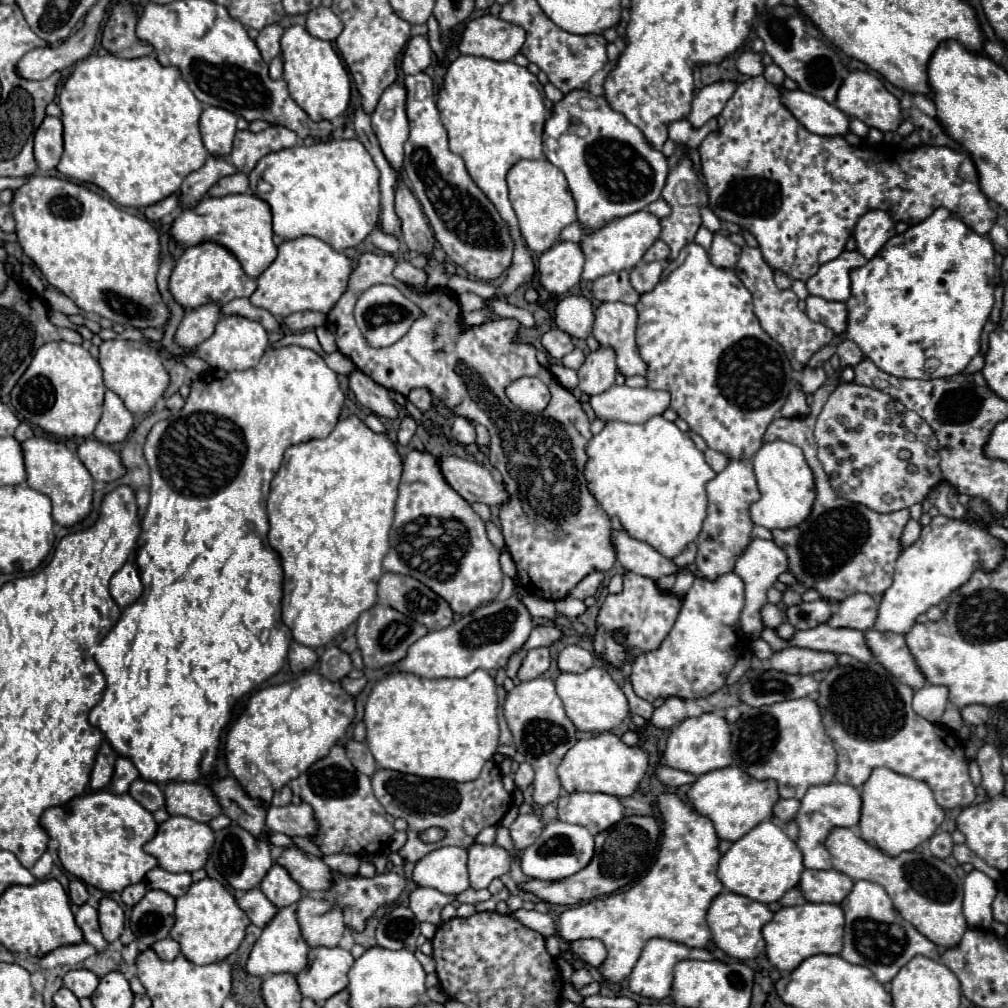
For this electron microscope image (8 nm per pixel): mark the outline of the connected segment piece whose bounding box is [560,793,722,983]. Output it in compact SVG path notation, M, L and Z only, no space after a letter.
M660 795L658 805L662 811L664 839L650 873L626 893L594 899L566 909L560 915L560 935L566 941L596 937L604 943L608 955L598 971L612 983L620 983L630 975L644 943L652 937L684 943L688 947L706 947L710 943L706 911L712 899L722 891L722 883L716 877L720 861L718 835L708 817L700 817L676 795Z

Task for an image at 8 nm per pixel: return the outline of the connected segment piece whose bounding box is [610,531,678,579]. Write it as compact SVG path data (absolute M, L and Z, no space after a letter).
M612 531L610 541L614 545L618 563L622 563L626 571L632 571L650 579L660 579L662 575L672 575L678 571L678 567L670 559L660 555L648 543L642 543L624 531Z

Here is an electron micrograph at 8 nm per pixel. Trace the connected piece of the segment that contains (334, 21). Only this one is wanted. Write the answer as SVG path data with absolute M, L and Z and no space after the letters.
M316 7L306 15L306 29L312 37L334 41L342 33L342 21L328 7Z

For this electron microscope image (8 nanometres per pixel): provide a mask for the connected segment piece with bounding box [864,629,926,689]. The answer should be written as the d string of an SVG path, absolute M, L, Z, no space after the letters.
M870 629L864 633L868 641L868 649L872 649L874 659L884 665L898 681L904 681L904 685L910 685L912 689L920 689L926 685L924 675L920 673L916 661L912 659L904 635L900 633L880 633L876 629Z

